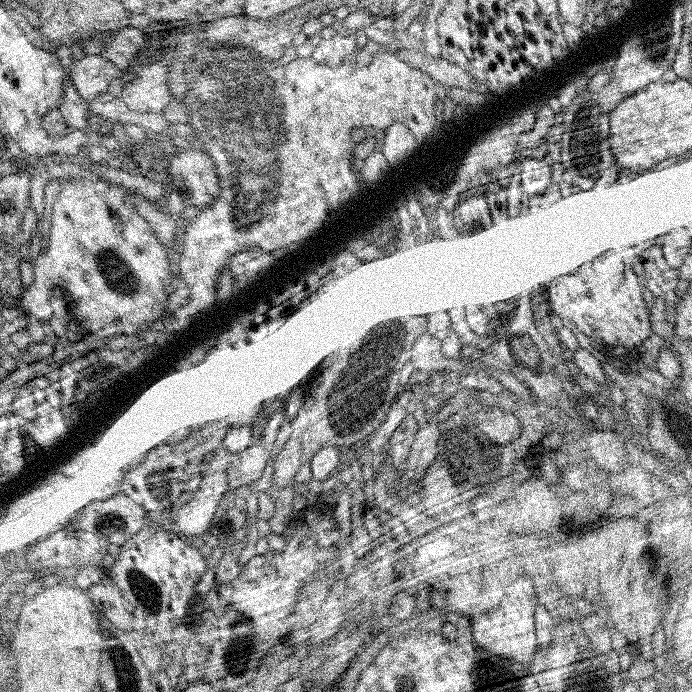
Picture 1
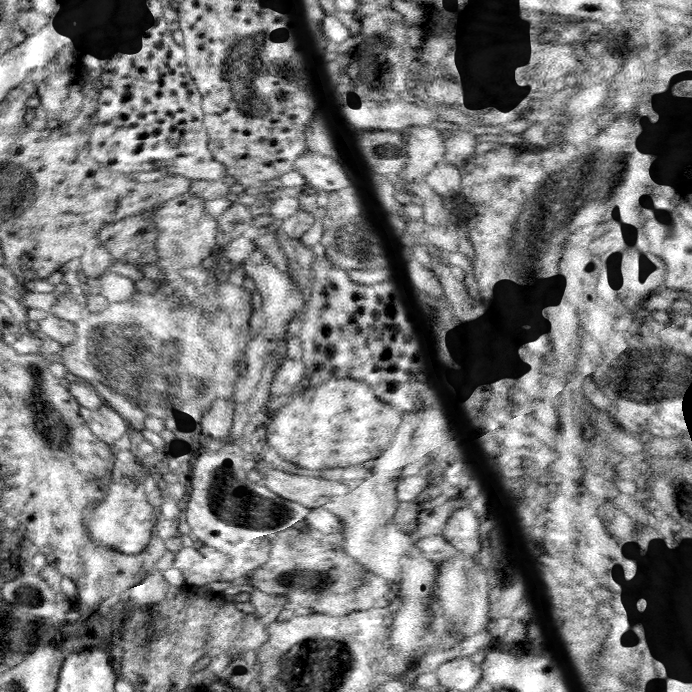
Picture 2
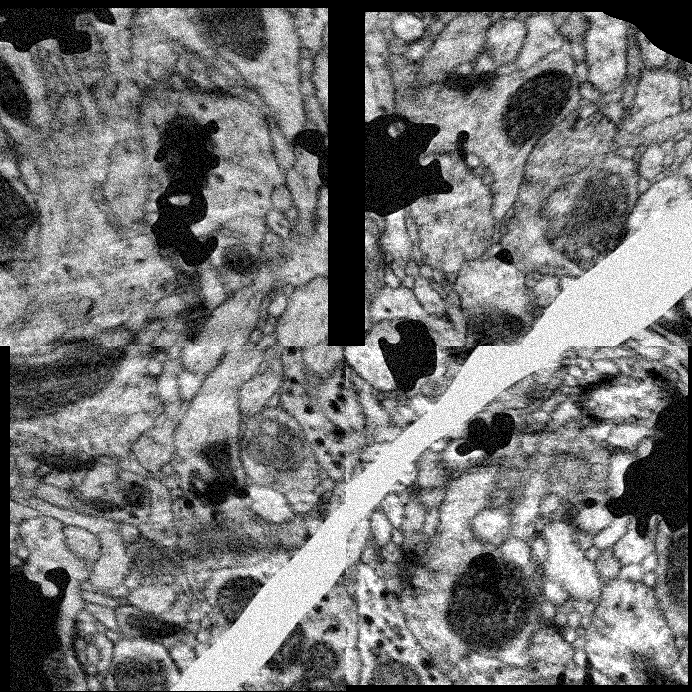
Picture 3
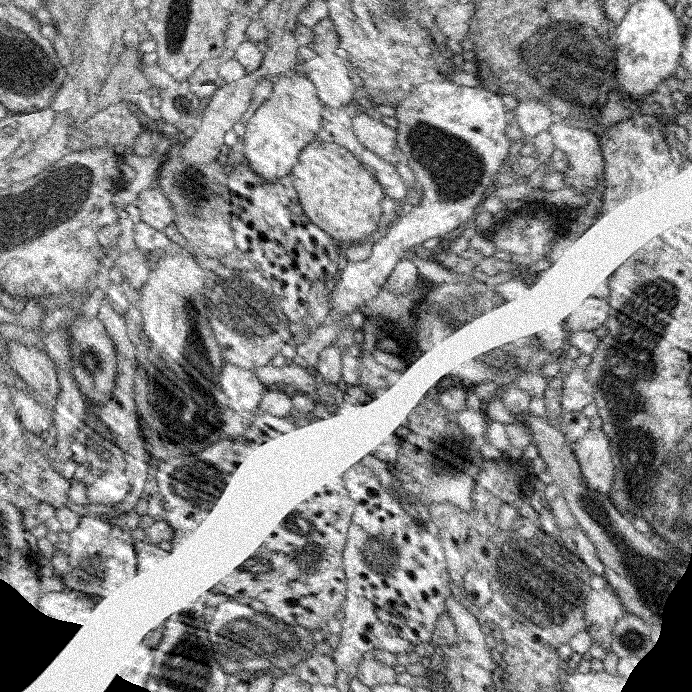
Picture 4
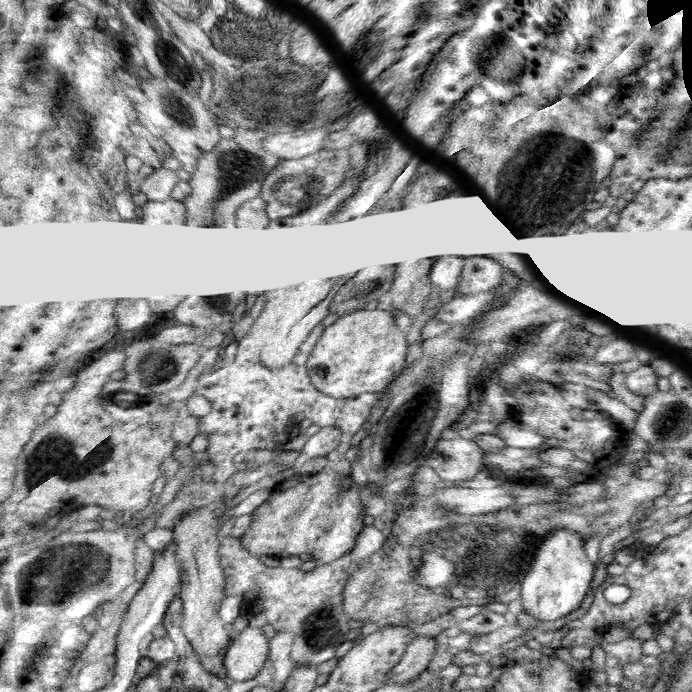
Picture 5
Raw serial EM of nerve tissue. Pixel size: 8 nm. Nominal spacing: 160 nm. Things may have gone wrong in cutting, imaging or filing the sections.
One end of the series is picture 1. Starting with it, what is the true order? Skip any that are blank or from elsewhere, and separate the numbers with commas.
1, 2, 4, 3, 5

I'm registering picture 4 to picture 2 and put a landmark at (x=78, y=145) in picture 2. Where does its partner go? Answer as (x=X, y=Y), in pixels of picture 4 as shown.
(x=463, y=593)

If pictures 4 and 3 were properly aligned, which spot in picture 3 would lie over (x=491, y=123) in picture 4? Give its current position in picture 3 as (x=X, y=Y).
(x=522, y=285)

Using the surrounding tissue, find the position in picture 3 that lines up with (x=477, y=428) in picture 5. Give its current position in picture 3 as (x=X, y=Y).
(x=569, y=364)

